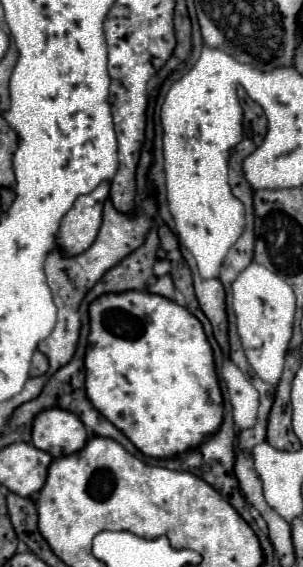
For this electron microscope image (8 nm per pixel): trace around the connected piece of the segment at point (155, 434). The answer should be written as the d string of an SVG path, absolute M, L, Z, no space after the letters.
M147 291L105 293L89 305L89 345L85 353L85 387L93 407L113 421L133 445L149 457L173 457L195 449L223 421L223 397L215 373L213 351L199 319L167 297Z

